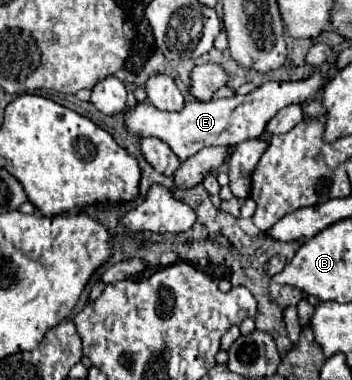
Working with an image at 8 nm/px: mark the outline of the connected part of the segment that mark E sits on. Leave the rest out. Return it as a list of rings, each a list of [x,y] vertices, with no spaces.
[[[322,72],[310,74],[304,80],[298,82],[264,82],[262,86],[254,88],[246,96],[232,96],[232,98],[220,98],[220,100],[210,100],[210,102],[188,102],[184,110],[172,114],[172,112],[162,112],[154,108],[150,102],[140,102],[130,114],[124,114],[126,126],[140,138],[144,136],[156,136],[164,140],[174,154],[180,160],[186,160],[194,156],[200,148],[206,146],[236,146],[244,140],[258,138],[268,120],[276,116],[278,110],[282,110],[288,104],[302,104],[310,102],[318,90],[326,84],[328,76]]]

